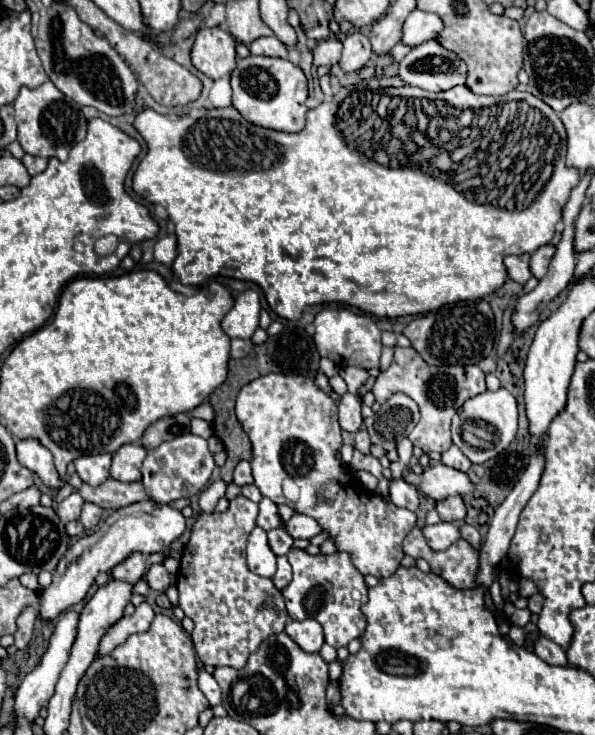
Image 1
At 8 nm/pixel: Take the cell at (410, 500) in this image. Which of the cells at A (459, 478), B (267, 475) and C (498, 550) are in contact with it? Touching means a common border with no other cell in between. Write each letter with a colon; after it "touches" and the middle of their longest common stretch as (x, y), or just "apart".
A: touches (412, 483)
B: touches (400, 506)
C: apart

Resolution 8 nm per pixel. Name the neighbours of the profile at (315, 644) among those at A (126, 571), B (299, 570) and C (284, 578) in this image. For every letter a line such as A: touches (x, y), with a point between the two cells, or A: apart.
A: apart
B: touches (316, 621)
C: apart

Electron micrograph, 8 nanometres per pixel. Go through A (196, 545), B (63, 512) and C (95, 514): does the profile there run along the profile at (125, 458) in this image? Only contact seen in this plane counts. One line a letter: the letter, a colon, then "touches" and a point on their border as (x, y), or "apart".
A: apart
B: apart
C: apart

